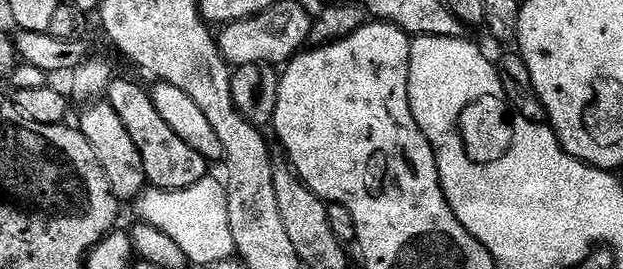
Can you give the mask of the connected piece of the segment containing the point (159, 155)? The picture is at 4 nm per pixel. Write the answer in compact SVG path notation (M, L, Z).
M112 80L105 90L106 100L110 101L113 111L121 115L121 123L129 131L133 143L137 143L137 151L141 151L141 163L145 163L145 175L154 188L173 190L191 187L193 183L206 178L208 161L189 143L184 143L177 131L169 128L169 123L157 115L157 107L153 107L153 99L146 88L134 85L131 81Z

